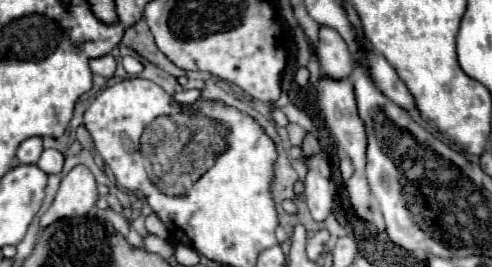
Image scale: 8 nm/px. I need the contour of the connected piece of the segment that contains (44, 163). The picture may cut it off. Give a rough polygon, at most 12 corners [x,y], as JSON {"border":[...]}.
{"border":[[45,149],[37,165],[45,173],[61,173],[63,157]]}

